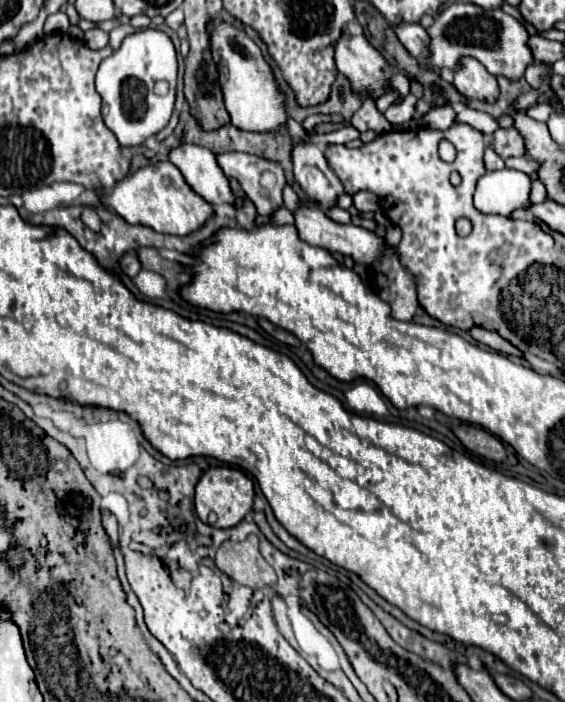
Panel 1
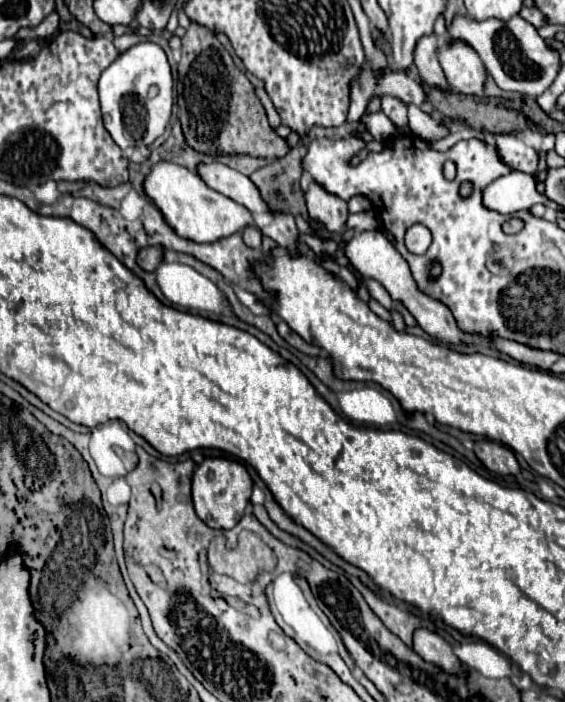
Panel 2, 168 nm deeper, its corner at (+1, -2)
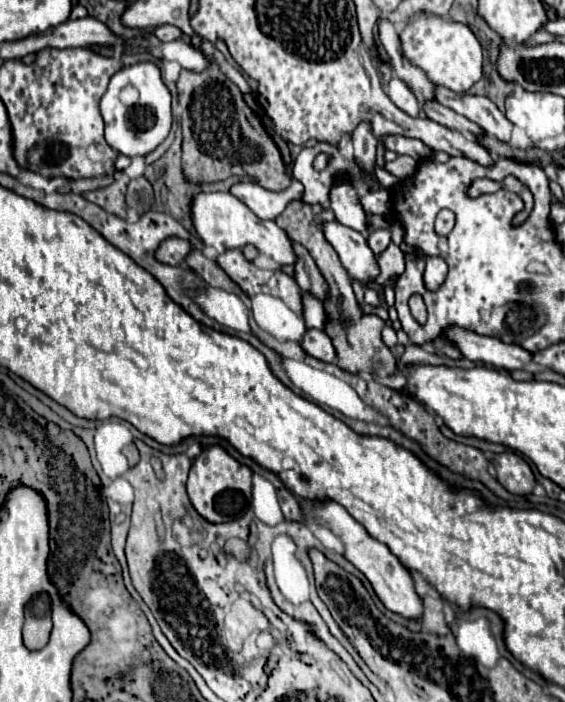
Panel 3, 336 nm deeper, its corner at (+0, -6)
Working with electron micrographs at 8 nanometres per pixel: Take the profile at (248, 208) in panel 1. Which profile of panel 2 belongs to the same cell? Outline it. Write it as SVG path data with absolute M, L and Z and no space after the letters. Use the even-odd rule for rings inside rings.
M247 227L243 231L243 241L247 247L253 247L253 249L261 249L261 231L257 227Z

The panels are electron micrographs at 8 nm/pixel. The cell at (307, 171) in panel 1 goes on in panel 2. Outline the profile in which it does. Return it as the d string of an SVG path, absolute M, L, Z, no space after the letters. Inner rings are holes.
M311 183L307 193L305 193L309 217L323 225L327 233L331 235L341 235L349 217L347 203L343 199L337 199L335 195L329 195L327 191L321 191L317 183Z

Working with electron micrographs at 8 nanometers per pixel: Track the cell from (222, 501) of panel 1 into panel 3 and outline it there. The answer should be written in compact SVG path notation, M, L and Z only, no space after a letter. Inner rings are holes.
M210 447L202 451L190 469L188 475L188 497L194 509L210 523L228 523L242 519L250 509L252 499L252 471L230 457L222 447Z

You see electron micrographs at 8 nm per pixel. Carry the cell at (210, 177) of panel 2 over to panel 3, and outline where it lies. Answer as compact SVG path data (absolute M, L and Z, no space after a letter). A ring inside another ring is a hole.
M293 178L290 187L274 193L254 181L240 181L230 187L230 193L236 195L244 205L248 205L248 209L252 209L260 219L276 219L290 201L302 199L304 186Z

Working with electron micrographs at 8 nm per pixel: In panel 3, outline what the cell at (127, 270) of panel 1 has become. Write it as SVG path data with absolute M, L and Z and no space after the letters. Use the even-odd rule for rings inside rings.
M170 237L170 239L160 243L160 247L156 251L156 259L160 263L166 263L166 265L180 265L184 261L184 257L190 253L190 249L192 247L188 241Z

